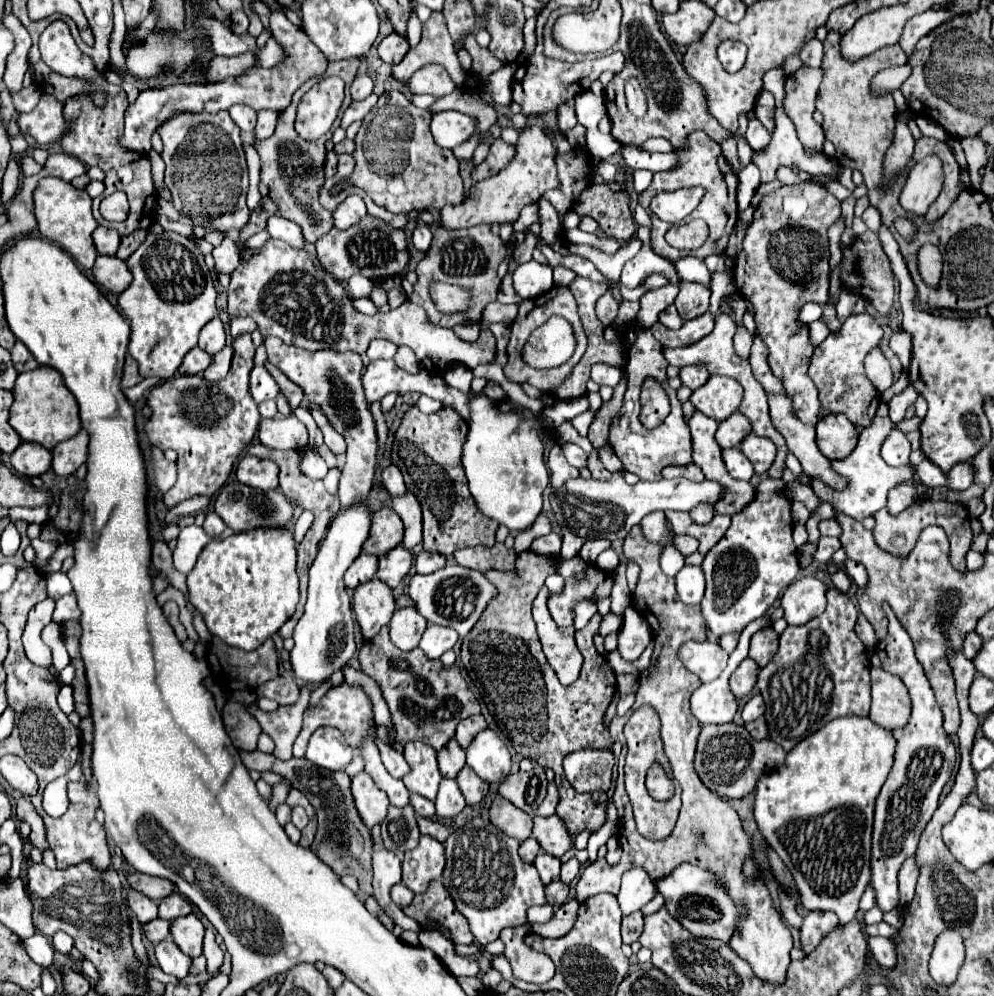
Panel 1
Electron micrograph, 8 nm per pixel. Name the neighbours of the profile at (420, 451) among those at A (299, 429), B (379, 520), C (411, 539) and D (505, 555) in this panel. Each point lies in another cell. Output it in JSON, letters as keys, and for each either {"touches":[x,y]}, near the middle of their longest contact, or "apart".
{"A":"apart","B":"apart","C":{"touches":[421,512]},"D":{"touches":[474,546]}}

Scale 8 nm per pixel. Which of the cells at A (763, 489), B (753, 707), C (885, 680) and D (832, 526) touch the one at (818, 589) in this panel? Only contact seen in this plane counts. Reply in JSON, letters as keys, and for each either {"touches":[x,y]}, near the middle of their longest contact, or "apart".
{"A":{"touches":[790,584]},"B":"apart","C":"apart","D":"apart"}

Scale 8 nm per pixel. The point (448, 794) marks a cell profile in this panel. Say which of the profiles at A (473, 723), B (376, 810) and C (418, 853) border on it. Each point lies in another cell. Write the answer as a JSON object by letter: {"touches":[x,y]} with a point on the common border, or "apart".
{"A":"apart","B":"apart","C":"apart"}

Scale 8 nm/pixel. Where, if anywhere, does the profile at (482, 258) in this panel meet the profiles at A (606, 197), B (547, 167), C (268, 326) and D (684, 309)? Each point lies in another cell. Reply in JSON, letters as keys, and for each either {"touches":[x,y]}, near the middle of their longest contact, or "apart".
{"A":"apart","B":{"touches":[462,228]},"C":{"touches":[426,316]},"D":"apart"}

